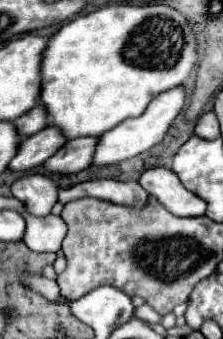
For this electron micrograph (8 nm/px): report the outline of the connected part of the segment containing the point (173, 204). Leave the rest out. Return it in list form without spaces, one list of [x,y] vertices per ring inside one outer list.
[[[151,167],[141,175],[139,183],[149,195],[153,195],[167,211],[171,211],[177,217],[205,215],[207,203],[203,203],[203,199],[195,193],[187,191],[171,169]]]

